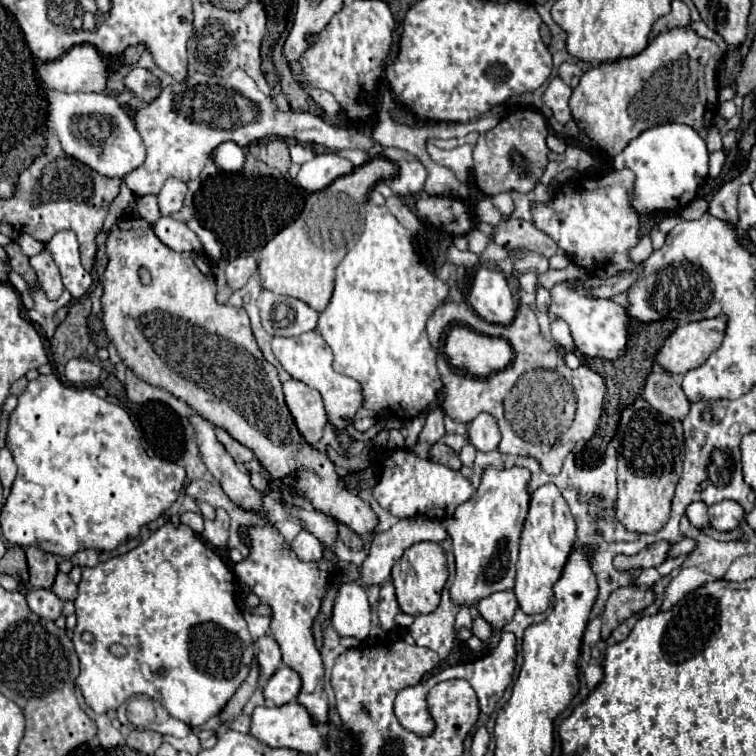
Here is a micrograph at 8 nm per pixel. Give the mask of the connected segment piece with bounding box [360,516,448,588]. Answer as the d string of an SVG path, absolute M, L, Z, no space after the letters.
M414 516L414 518L408 518L408 520L400 520L396 526L392 526L390 530L374 536L372 544L370 544L370 554L364 562L364 568L362 568L362 578L360 578L360 586L368 586L368 584L382 584L384 580L390 578L390 568L400 560L402 552L416 544L416 542L424 542L424 540L430 540L430 542L444 542L446 540L446 532L444 532L444 524L440 520L432 520L432 518L426 518L426 516Z

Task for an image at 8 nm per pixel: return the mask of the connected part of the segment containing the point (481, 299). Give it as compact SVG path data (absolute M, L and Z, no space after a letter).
M480 266L472 276L468 302L486 322L510 324L514 320L514 298L502 270Z

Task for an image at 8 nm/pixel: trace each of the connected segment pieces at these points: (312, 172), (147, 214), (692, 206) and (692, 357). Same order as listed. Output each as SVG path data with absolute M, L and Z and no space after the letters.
M334 152L316 154L310 162L302 164L296 176L296 182L308 192L316 192L332 184L336 178L350 174L352 170L354 170L354 164L348 158L342 158Z
M140 196L136 200L136 210L138 214L148 222L148 224L154 224L162 214L158 210L158 202L154 196Z
M696 198L686 206L686 218L698 220L706 210L708 210L708 202L704 198Z
M714 316L698 322L688 322L676 328L660 348L656 362L672 372L684 374L708 360L722 344L726 332L726 316Z

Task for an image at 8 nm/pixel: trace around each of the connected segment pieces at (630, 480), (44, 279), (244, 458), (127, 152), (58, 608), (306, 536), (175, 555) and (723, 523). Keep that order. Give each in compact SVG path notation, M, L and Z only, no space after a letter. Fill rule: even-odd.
M638 398L622 412L612 446L618 452L616 518L630 532L656 534L670 518L674 488L682 472L682 422L668 420L668 416L656 412L644 398Z
M44 250L44 252L40 252L40 256L32 256L30 258L30 266L34 268L34 272L38 276L38 284L44 290L46 298L48 300L56 300L62 294L64 286L62 286L60 272L58 272L50 252Z
M216 428L216 436L218 436L218 440L226 446L226 450L230 452L230 456L232 456L236 462L250 462L250 460L254 458L254 452L252 452L250 448L242 446L240 442L236 442L226 430Z
M46 90L48 100L48 128L60 138L64 152L102 176L108 178L124 178L132 168L138 168L144 162L146 148L142 136L136 132L132 118L124 112L124 108L116 102L114 96L106 94L86 94L86 92L58 92Z
M28 588L26 592L26 602L44 620L56 620L62 614L64 602L52 592L52 590L36 590Z
M302 530L290 544L290 548L294 550L294 554L300 558L300 560L306 560L306 562L314 562L314 560L320 560L322 558L322 544L318 542L318 538L314 534L310 534L308 530Z
M166 522L128 554L100 562L94 568L84 568L82 582L78 584L78 598L74 600L78 624L74 628L72 642L80 658L80 676L76 678L76 686L80 688L86 704L96 714L116 710L122 702L126 702L126 674L116 674L116 668L130 670L146 664L154 676L152 684L160 694L158 702L172 718L196 728L216 716L248 676L254 656L254 642L244 616L238 610L234 590L234 574L222 558L216 556L190 526L184 524L174 528ZM84 632L94 636L92 644L80 640ZM112 644L124 646L126 654L120 658L114 656L110 652Z
M722 500L708 508L710 526L718 532L730 532L744 520L744 510L734 500Z

